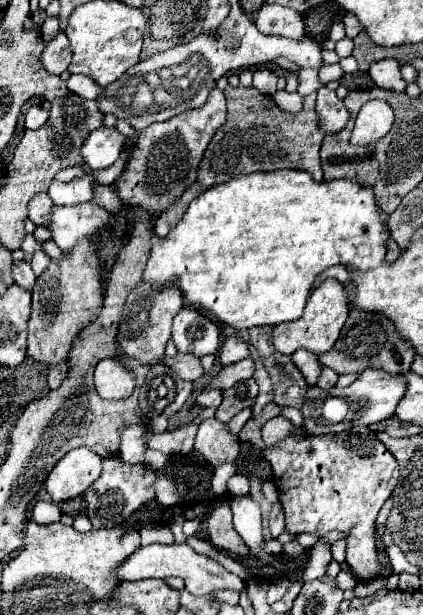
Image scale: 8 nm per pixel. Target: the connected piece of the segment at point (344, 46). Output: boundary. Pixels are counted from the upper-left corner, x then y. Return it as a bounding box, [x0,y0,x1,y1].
[335,36,353,58]

